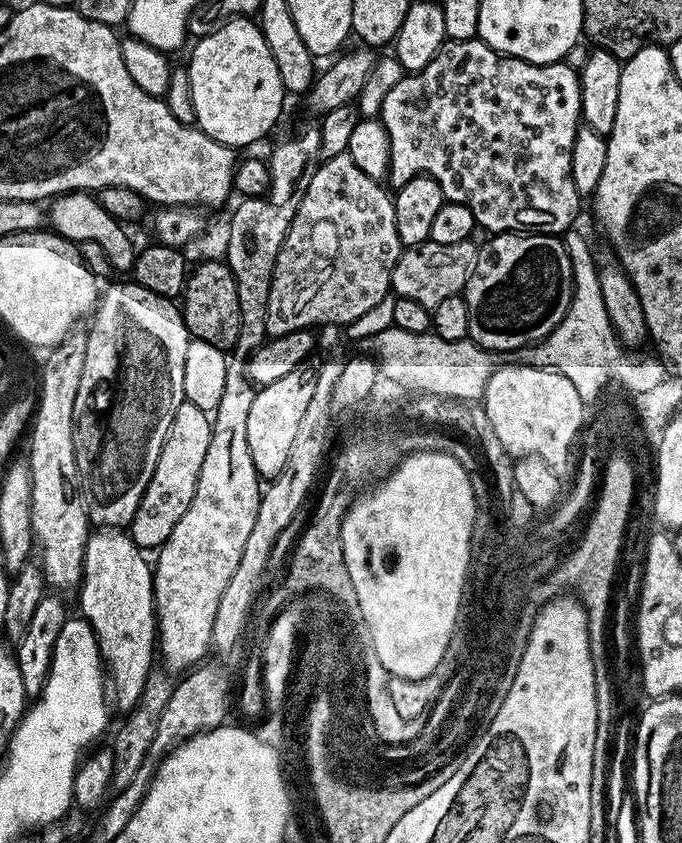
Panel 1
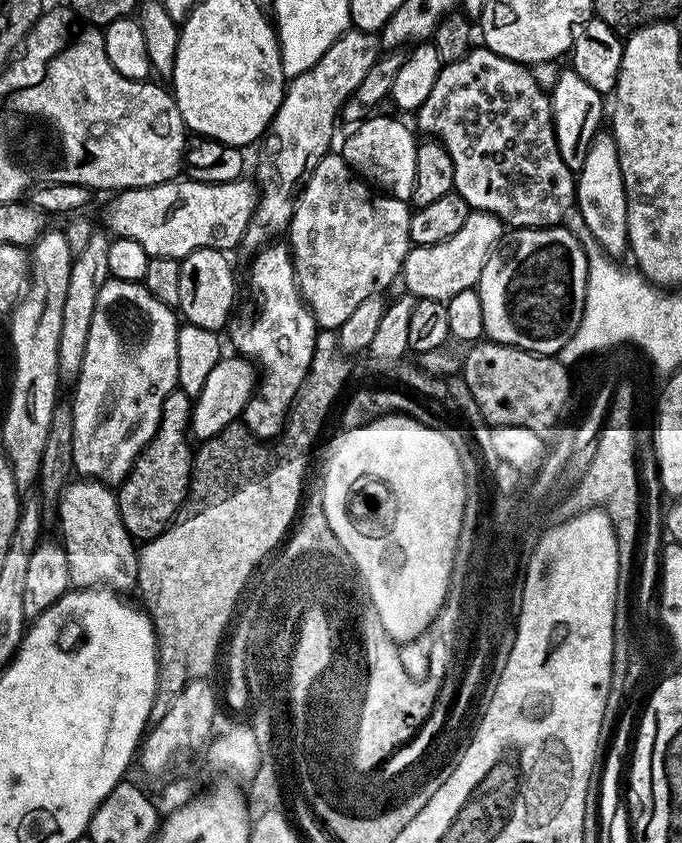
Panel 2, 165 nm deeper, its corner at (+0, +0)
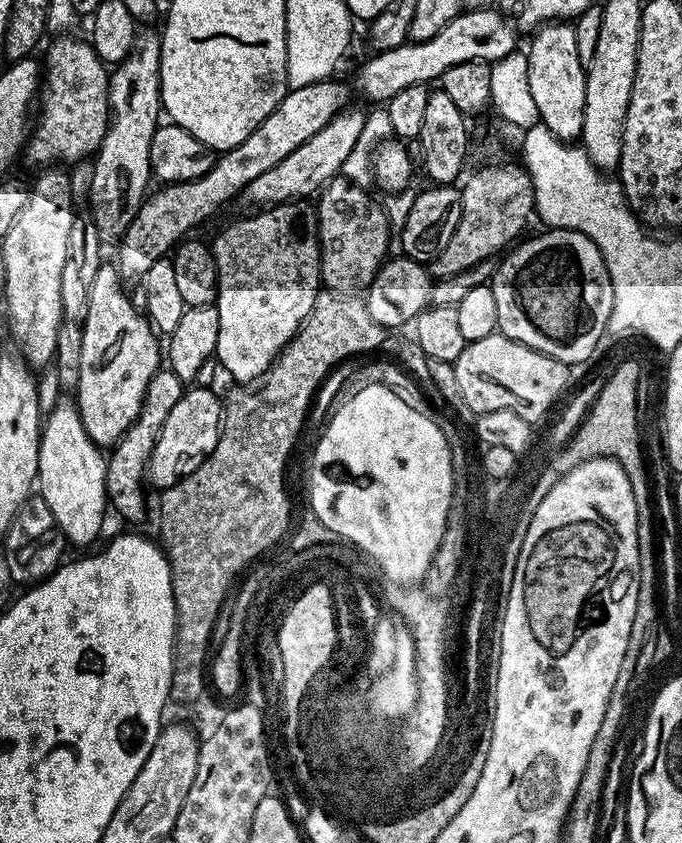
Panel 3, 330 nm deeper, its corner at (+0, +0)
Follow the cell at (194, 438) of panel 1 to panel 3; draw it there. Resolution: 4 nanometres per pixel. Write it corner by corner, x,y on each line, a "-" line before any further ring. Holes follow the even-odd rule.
157,370
154,378
150,378
150,386
146,386
146,394
142,402
142,410
138,414
135,422
126,430
126,434
115,446
107,453
106,459
106,490
111,507
116,507
116,512
124,520
140,520
144,516
144,484
146,488
146,477
148,475
148,463
150,462
150,454
154,450
154,442
158,438
158,434
165,424
170,410
174,410
178,398
182,398
186,391
185,381
178,378
178,374
174,374
171,370

